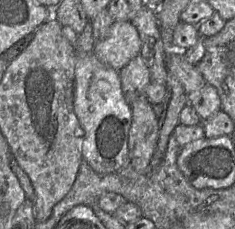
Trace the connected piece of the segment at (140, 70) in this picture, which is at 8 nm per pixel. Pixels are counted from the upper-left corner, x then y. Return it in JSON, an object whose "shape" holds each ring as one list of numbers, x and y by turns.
{"shape":[[140,54,132,58,119,70,119,73,123,94,128,103,145,96,146,87,152,79,149,69]]}

